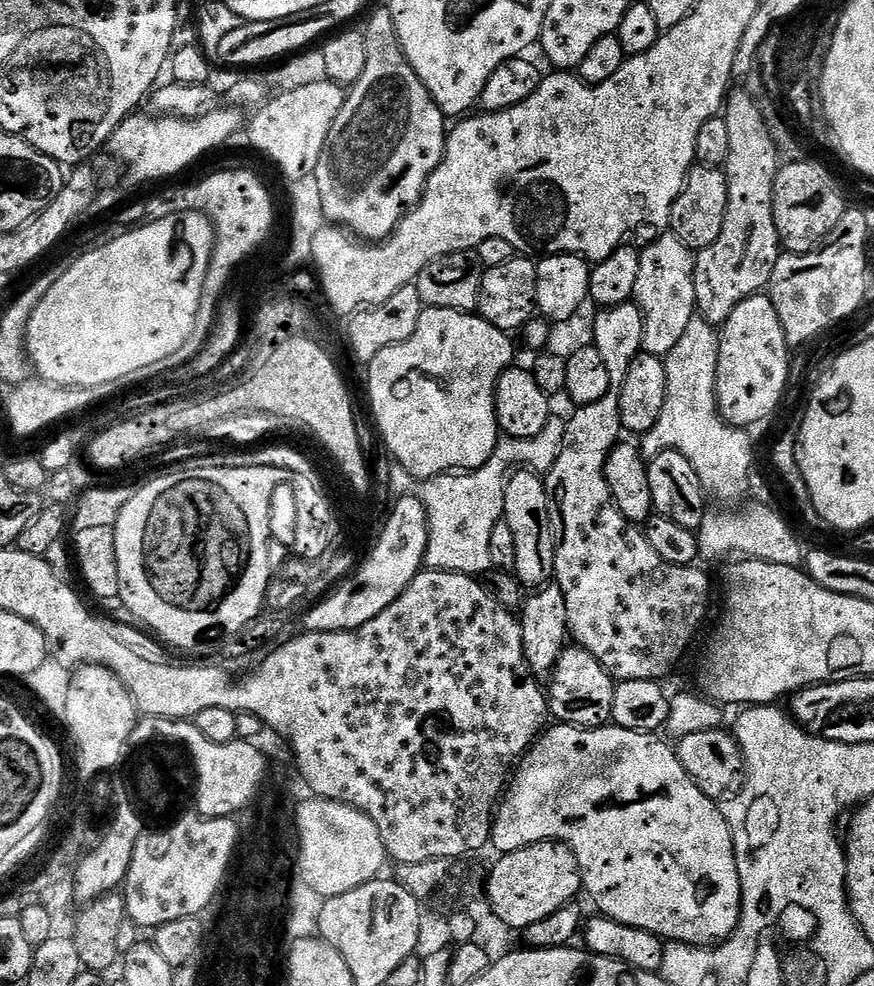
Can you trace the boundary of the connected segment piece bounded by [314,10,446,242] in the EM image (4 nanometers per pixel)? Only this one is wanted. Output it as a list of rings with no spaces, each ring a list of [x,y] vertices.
[[[381,10],[381,12],[374,13],[369,18],[364,32],[362,31],[362,39],[366,50],[365,68],[361,77],[350,88],[351,95],[353,92],[354,95],[360,96],[360,101],[356,105],[352,105],[352,102],[345,103],[343,110],[338,114],[336,125],[332,127],[332,132],[328,135],[328,145],[324,147],[324,152],[321,154],[316,167],[314,185],[320,192],[320,209],[329,225],[339,226],[351,233],[353,237],[364,242],[383,242],[392,235],[394,229],[400,225],[400,221],[408,215],[409,211],[420,203],[420,198],[424,194],[424,187],[428,181],[428,175],[442,162],[444,141],[446,139],[446,127],[444,128],[446,117],[444,111],[436,105],[434,98],[426,90],[424,83],[418,78],[418,74],[414,74],[414,70],[405,60],[404,52],[400,49],[400,43],[398,42],[398,34],[394,30],[394,18],[391,12]]]

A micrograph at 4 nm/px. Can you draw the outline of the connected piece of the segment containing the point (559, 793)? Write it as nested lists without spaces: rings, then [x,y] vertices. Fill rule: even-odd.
[[[557,723],[555,727],[549,727],[519,761],[492,817],[491,847],[496,847],[497,853],[503,854],[522,850],[543,840],[559,840],[574,854],[580,867],[583,891],[586,896],[588,892],[589,898],[596,903],[595,911],[599,915],[609,916],[614,922],[622,922],[622,926],[646,930],[665,942],[675,942],[680,946],[715,946],[727,940],[735,932],[740,921],[740,875],[736,865],[732,831],[724,817],[724,808],[717,801],[702,794],[698,786],[694,786],[690,774],[686,774],[682,762],[676,756],[675,747],[671,743],[668,745],[666,741],[659,740],[659,735],[615,726],[578,728],[574,724]]]

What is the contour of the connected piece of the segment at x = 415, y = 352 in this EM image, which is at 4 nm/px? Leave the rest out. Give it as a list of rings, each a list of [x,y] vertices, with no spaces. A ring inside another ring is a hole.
[[[425,307],[424,312],[418,318],[418,326],[414,326],[414,334],[394,346],[386,346],[375,358],[367,361],[368,368],[368,400],[372,403],[372,416],[380,427],[380,436],[384,439],[386,447],[392,451],[391,459],[395,463],[405,467],[410,475],[417,478],[429,478],[453,470],[471,470],[480,468],[495,452],[497,441],[502,433],[496,425],[496,387],[498,378],[507,368],[513,367],[516,356],[516,348],[512,345],[513,337],[507,332],[498,330],[498,326],[490,326],[490,322],[483,320],[479,314],[471,312],[459,312],[458,310],[446,310],[445,308]]]

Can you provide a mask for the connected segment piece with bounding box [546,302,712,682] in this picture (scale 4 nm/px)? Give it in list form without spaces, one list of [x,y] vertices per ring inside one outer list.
[[[635,302],[619,304],[613,308],[605,308],[597,311],[596,321],[592,324],[592,340],[591,343],[598,350],[598,354],[602,354],[602,362],[606,362],[606,370],[610,370],[610,390],[593,404],[586,404],[575,409],[576,413],[572,417],[567,417],[567,432],[565,434],[564,449],[558,454],[557,461],[554,462],[553,468],[546,473],[546,487],[549,493],[554,494],[551,497],[548,509],[550,510],[550,518],[554,522],[554,531],[556,534],[556,557],[554,558],[554,577],[555,587],[562,590],[562,594],[566,600],[566,622],[568,623],[568,635],[579,647],[585,648],[590,654],[594,654],[594,658],[598,658],[598,662],[602,662],[602,666],[611,674],[613,681],[621,680],[654,680],[657,682],[663,681],[663,676],[668,676],[680,664],[680,659],[688,652],[688,647],[692,644],[692,639],[700,632],[700,627],[704,624],[704,619],[708,616],[708,599],[712,596],[712,580],[706,573],[700,569],[700,566],[687,564],[686,566],[678,566],[666,562],[657,554],[650,546],[650,542],[646,542],[643,531],[637,525],[631,524],[618,510],[618,506],[614,502],[614,498],[610,494],[610,486],[606,482],[606,474],[604,467],[608,461],[608,455],[616,448],[617,444],[622,440],[622,429],[620,426],[620,391],[622,390],[622,382],[626,382],[626,370],[630,370],[630,362],[642,350],[642,326],[644,319],[640,313],[640,308]]]

